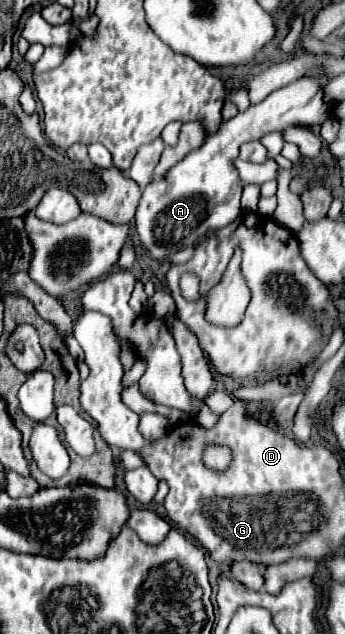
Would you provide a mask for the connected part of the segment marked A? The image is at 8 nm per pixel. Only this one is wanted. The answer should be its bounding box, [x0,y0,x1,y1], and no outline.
[135,76,329,260]

